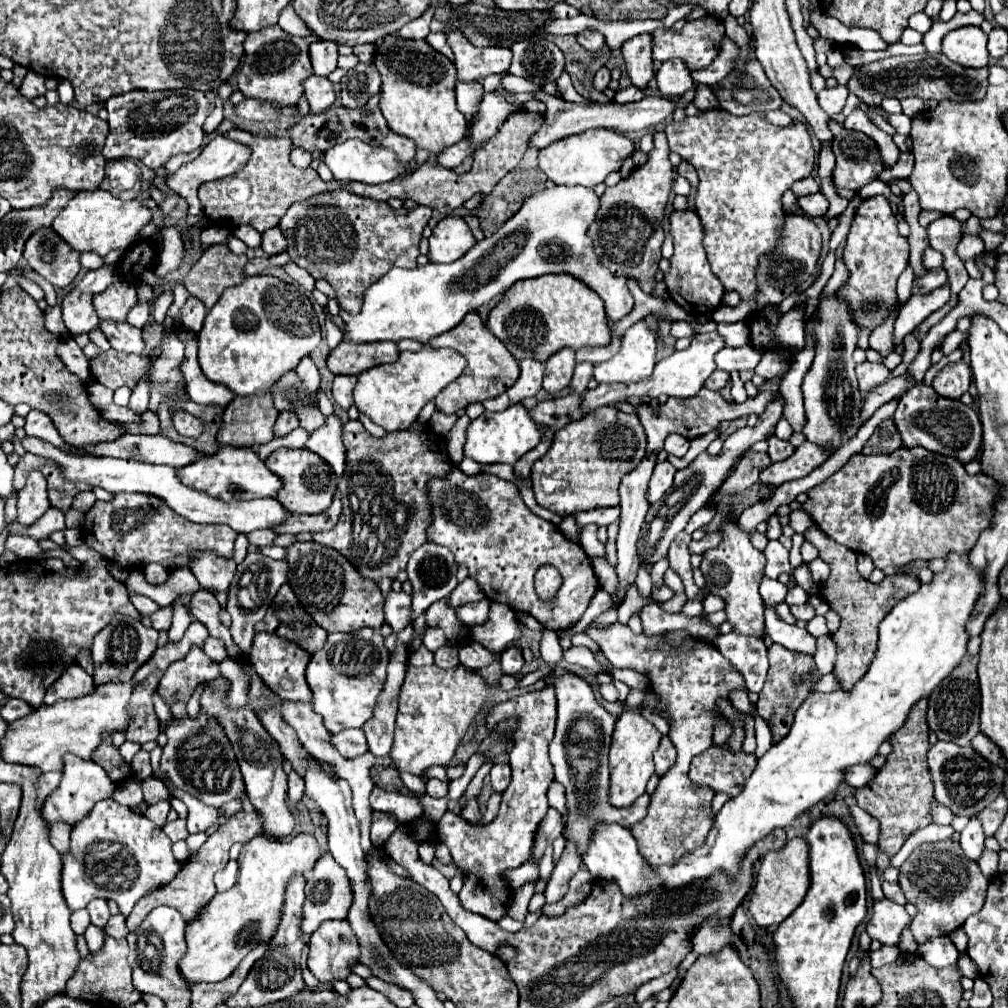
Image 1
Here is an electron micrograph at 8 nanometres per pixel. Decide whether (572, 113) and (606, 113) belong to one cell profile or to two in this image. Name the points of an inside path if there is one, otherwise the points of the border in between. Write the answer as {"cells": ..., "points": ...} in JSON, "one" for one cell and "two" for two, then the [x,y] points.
{"cells":"one","points":[[589,114]]}

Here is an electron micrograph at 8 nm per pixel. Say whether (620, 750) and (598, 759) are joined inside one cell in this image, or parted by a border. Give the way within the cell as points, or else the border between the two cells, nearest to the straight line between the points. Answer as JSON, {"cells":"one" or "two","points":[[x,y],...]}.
{"cells":"two","points":[[617,717],[609,749],[609,803],[616,808],[627,808],[637,801],[639,797],[642,797],[642,794],[646,793]]}

